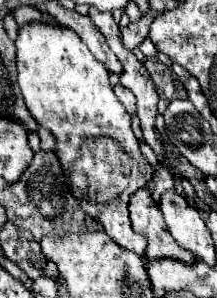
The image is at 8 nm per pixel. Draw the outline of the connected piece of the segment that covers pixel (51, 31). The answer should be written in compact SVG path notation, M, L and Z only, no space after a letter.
M30 22L22 26L16 40L18 86L34 120L56 138L54 152L64 170L82 156L82 146L90 144L90 170L86 168L86 198L90 202L88 216L104 226L108 236L122 248L144 254L146 238L134 234L128 218L130 196L144 188L152 178L152 166L140 152L138 140L130 128L132 116L114 96L108 72L74 30Z

